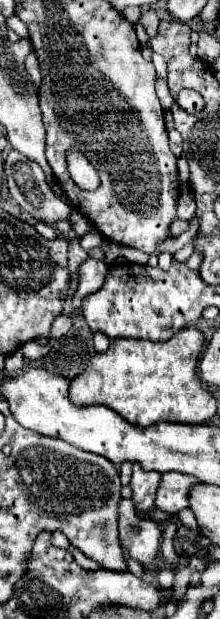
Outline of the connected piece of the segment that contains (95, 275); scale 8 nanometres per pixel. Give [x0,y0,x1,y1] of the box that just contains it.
[74,258,108,312]

